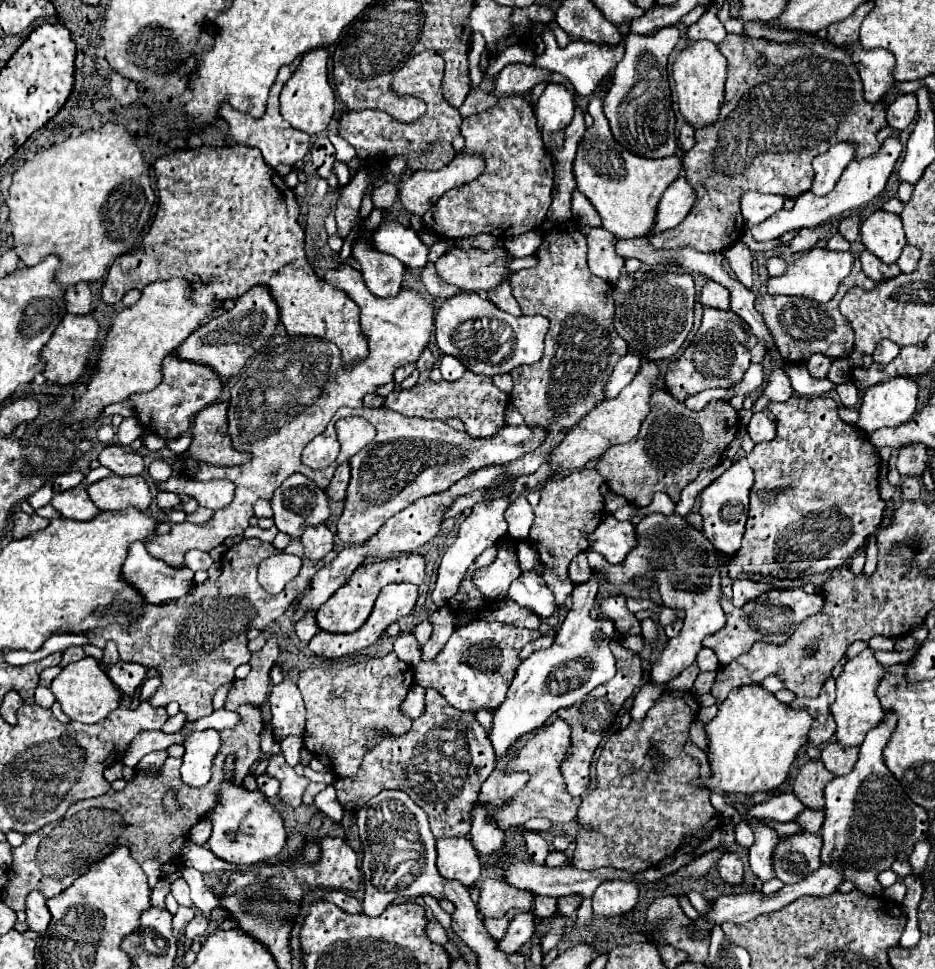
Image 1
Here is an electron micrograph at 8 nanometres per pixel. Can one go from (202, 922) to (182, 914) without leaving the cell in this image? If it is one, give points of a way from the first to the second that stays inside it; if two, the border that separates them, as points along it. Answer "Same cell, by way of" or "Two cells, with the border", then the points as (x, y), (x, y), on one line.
Two cells, with the border (182, 934), (185, 931), (187, 924), (189, 924), (189, 922), (196, 915)

